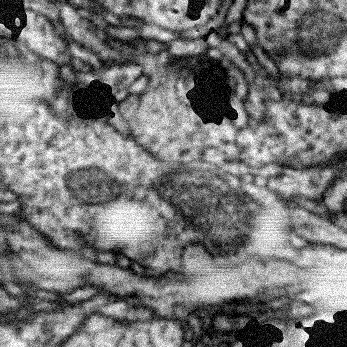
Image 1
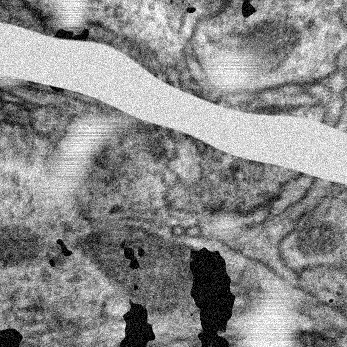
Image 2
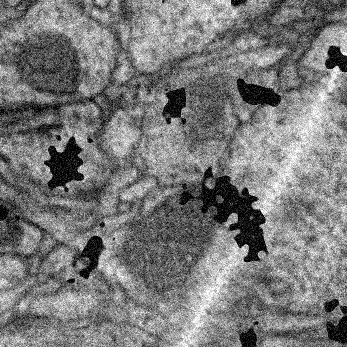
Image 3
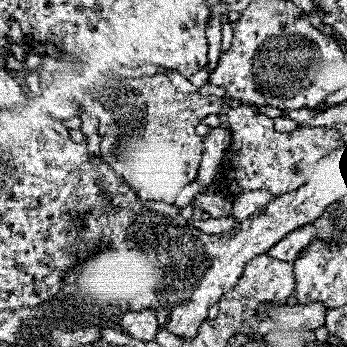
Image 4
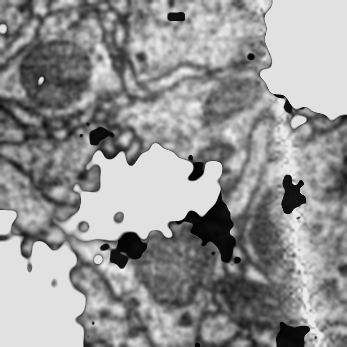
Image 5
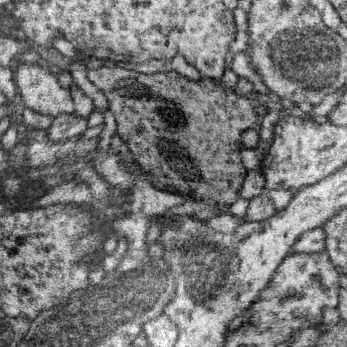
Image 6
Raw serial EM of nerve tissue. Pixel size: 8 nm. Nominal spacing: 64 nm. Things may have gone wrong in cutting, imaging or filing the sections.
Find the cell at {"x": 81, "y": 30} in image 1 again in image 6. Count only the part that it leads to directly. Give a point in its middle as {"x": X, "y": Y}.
{"x": 183, "y": 135}

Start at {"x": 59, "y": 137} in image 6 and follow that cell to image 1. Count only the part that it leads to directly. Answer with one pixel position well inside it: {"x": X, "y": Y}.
{"x": 119, "y": 78}

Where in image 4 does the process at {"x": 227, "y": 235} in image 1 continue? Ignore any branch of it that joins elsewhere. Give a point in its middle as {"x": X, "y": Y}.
{"x": 22, "y": 203}

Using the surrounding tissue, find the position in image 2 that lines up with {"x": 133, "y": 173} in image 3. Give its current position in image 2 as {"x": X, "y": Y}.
{"x": 180, "y": 201}

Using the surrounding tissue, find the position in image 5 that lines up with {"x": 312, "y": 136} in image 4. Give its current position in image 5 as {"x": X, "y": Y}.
{"x": 30, "y": 145}

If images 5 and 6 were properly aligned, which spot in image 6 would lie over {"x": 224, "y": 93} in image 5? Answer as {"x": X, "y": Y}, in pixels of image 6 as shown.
{"x": 141, "y": 84}

